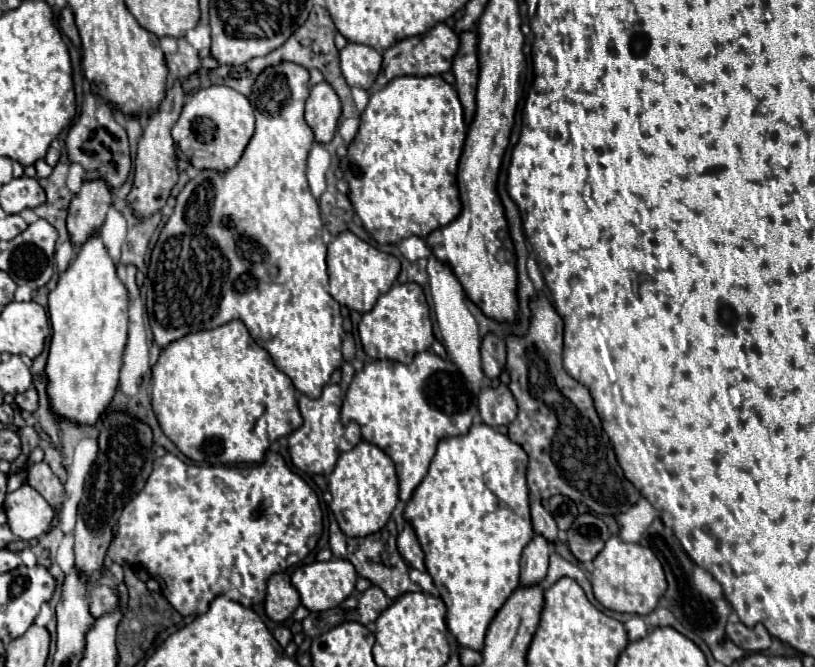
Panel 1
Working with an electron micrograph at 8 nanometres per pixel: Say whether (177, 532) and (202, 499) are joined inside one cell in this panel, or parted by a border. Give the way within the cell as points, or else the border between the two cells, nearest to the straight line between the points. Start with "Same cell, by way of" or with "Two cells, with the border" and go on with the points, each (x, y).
Same cell, by way of (191, 530), (196, 515)

